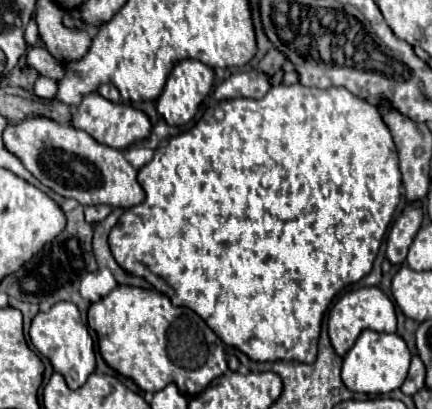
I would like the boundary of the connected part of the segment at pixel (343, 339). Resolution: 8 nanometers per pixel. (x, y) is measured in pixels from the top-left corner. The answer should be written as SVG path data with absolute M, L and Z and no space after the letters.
M371 286L371 288L359 288L359 290L351 290L343 294L331 308L327 326L329 326L329 338L331 338L333 350L339 356L345 356L363 330L369 328L375 332L395 332L397 318L395 318L393 302L381 292L381 288Z

